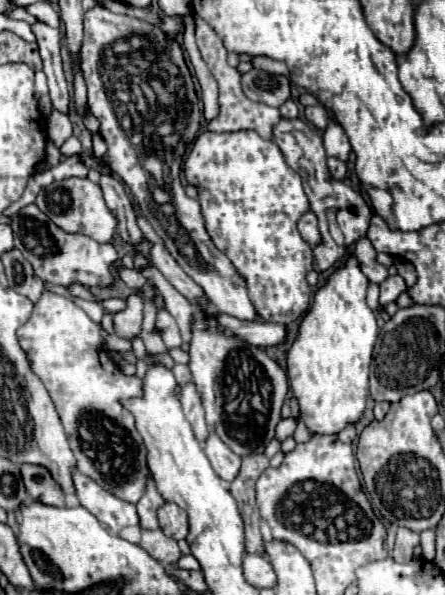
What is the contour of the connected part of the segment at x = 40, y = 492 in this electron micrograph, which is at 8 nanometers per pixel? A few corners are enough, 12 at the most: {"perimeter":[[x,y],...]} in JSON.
{"perimeter":[[21,465],[31,499],[65,505],[61,487],[45,467]]}

